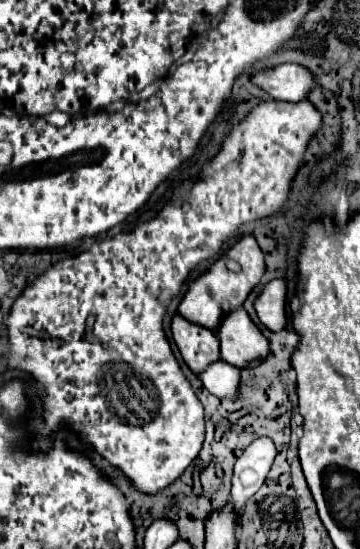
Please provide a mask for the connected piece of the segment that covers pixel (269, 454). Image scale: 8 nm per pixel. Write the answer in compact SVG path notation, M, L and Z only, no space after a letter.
M257 438L235 462L233 470L233 486L229 508L235 514L243 512L247 500L263 486L265 476L273 464L277 450L271 438Z

